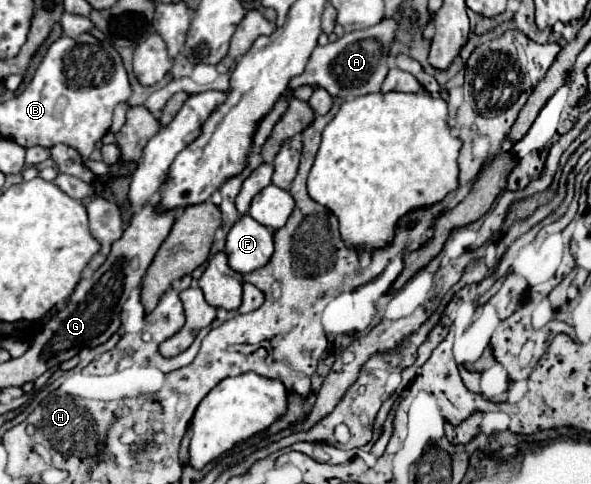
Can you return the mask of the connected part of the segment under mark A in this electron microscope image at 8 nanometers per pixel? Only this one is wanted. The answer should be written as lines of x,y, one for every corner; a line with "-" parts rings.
383,19
375,27
345,33
337,41
333,41
333,43
329,41
323,47
317,45
309,57
305,71
299,77
293,77
289,81
285,95
293,95
293,91
301,85
317,85
317,87
327,89
333,97
343,97
343,99
379,91
381,83
389,71
387,55
389,55
393,39
395,39
395,23
391,19

